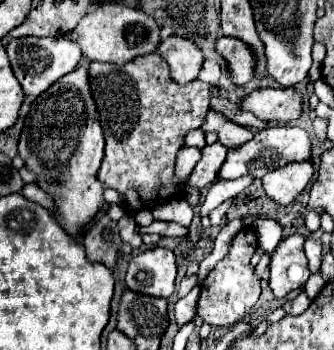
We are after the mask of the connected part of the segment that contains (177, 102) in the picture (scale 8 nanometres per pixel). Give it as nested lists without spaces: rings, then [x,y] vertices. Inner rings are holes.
[[[158,53],[142,55],[140,59],[132,59],[132,63],[124,65],[92,61],[88,67],[88,81],[106,139],[106,155],[98,171],[98,179],[104,183],[104,187],[116,189],[120,197],[126,201],[126,207],[132,211],[154,209],[156,205],[160,205],[160,201],[164,203],[178,195],[186,197],[190,205],[196,205],[200,199],[200,191],[188,187],[186,183],[174,177],[174,159],[176,151],[184,145],[186,131],[198,129],[204,121],[204,115],[210,107],[210,85],[198,79],[190,81],[188,85],[174,83],[168,75],[168,65]]]

